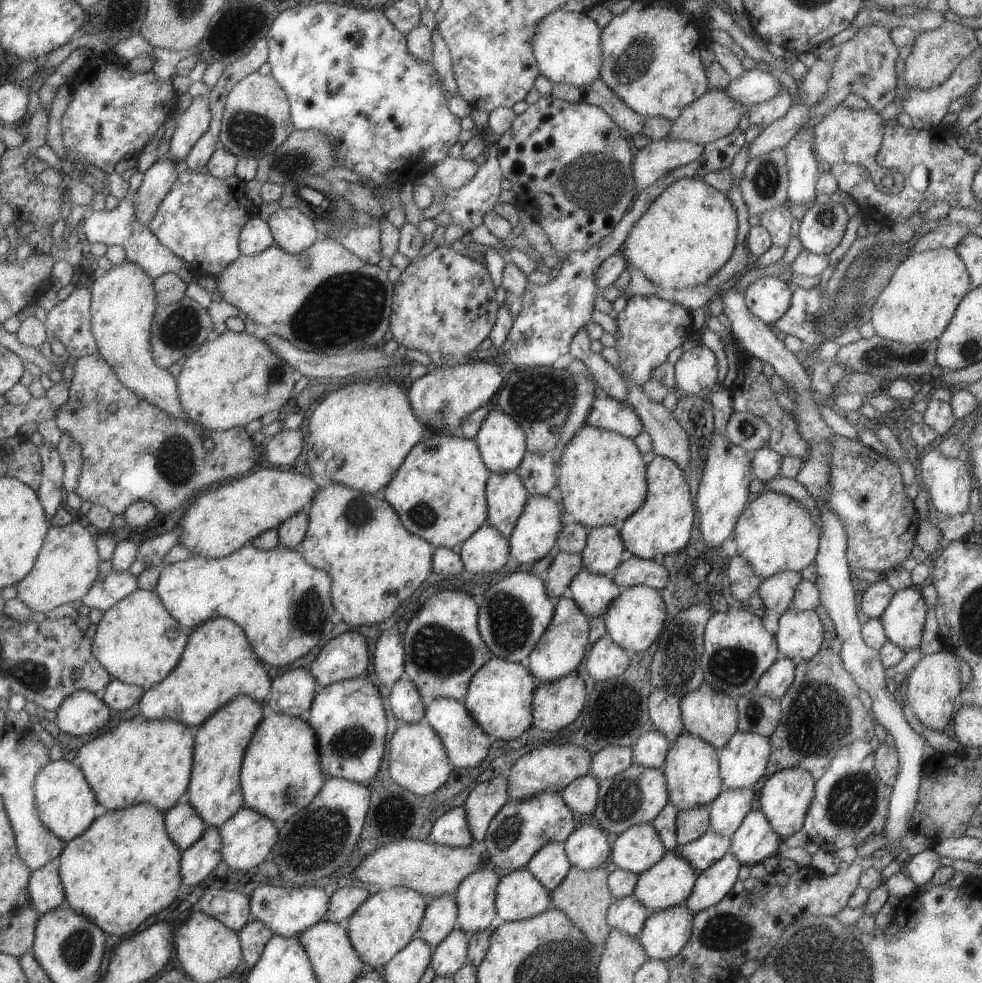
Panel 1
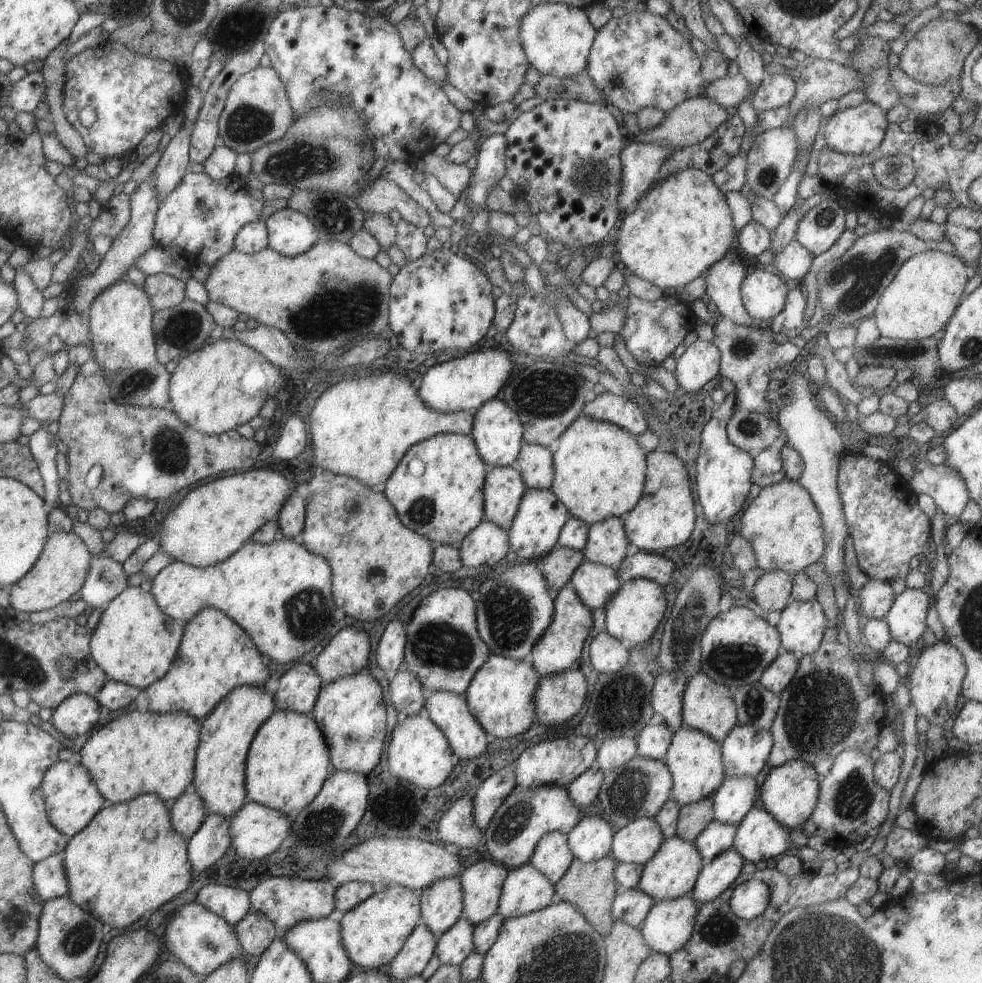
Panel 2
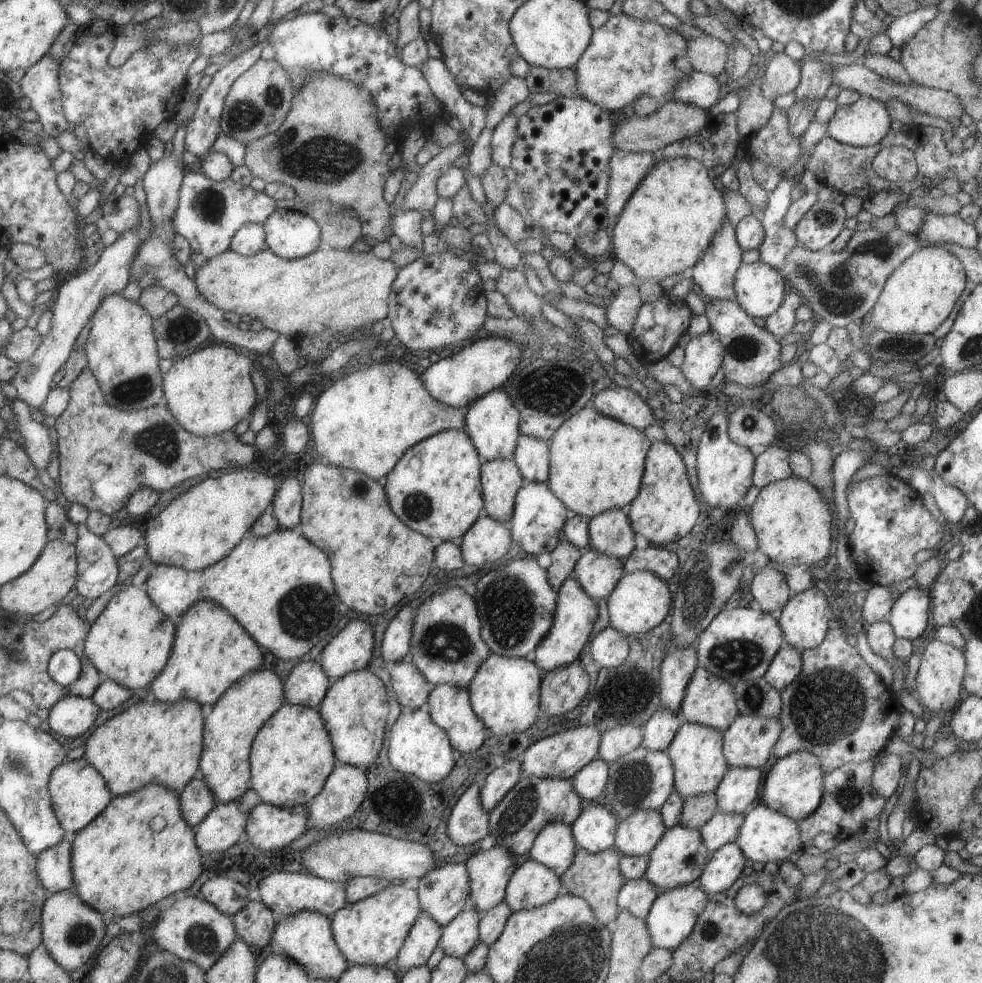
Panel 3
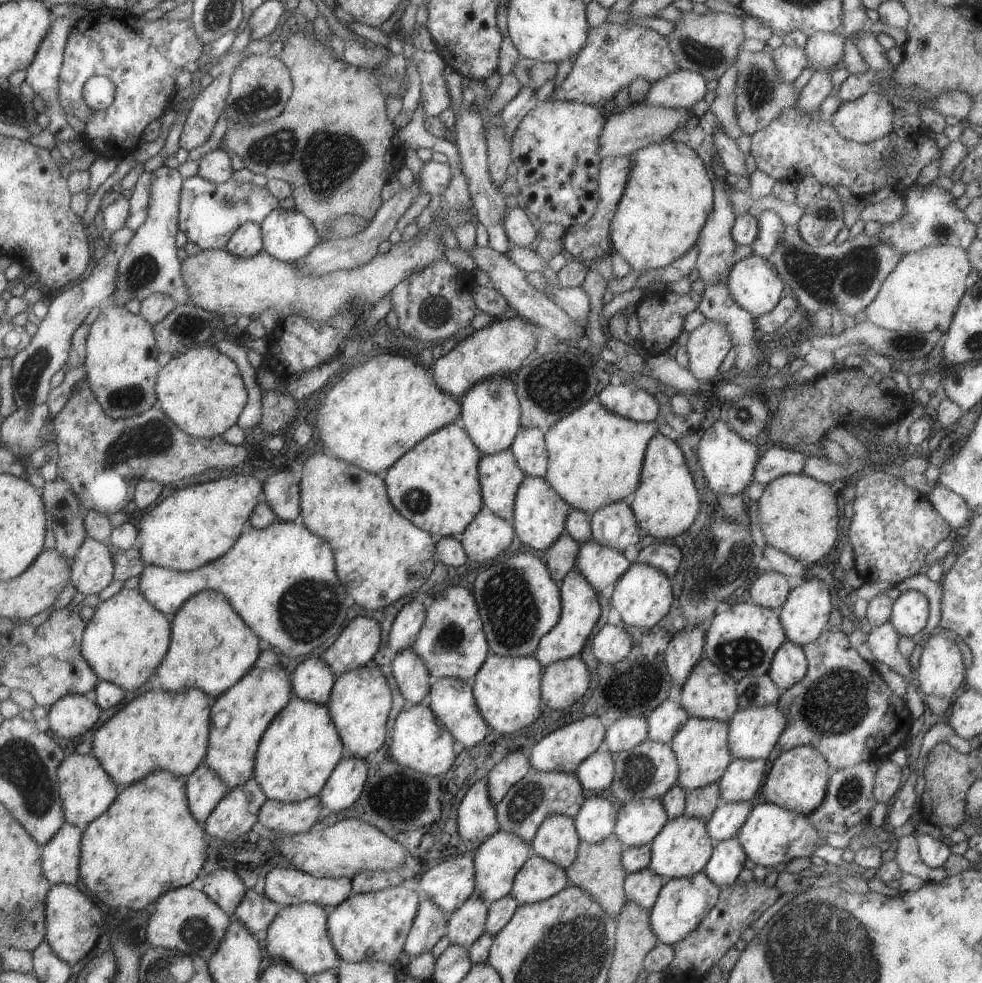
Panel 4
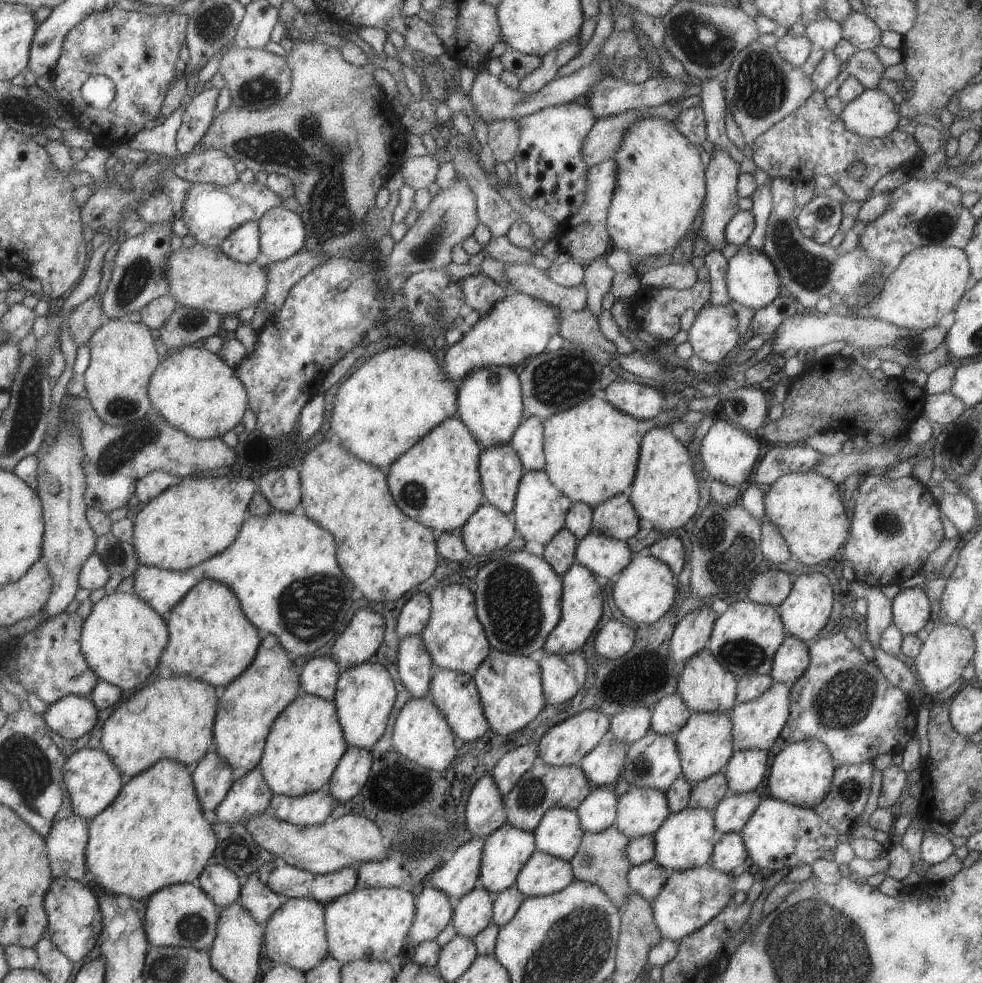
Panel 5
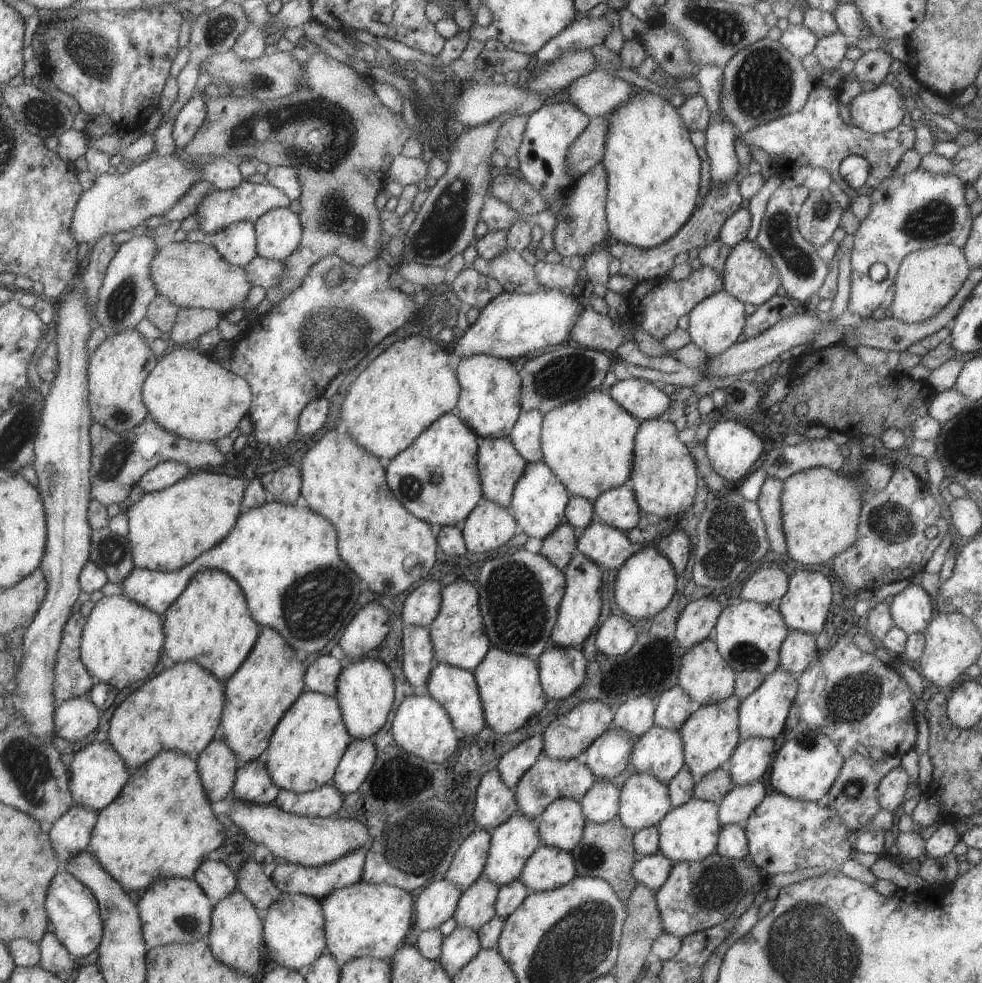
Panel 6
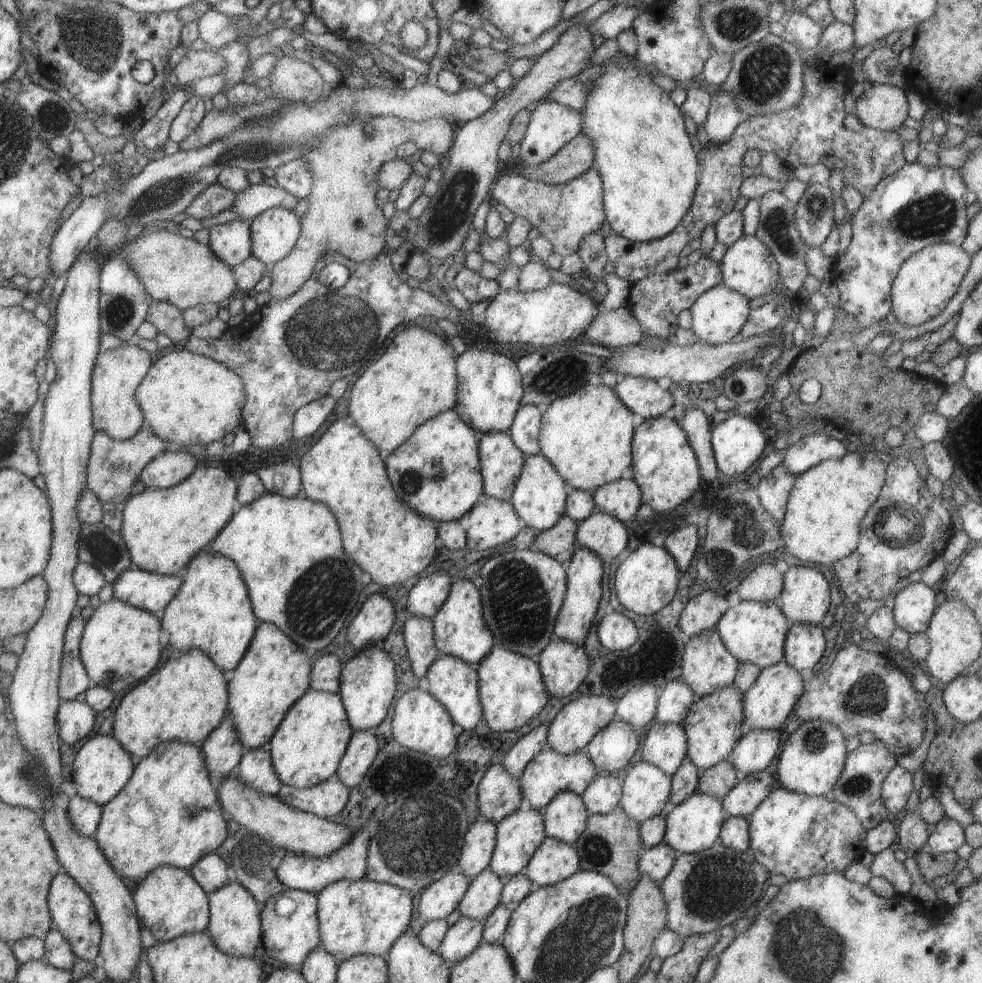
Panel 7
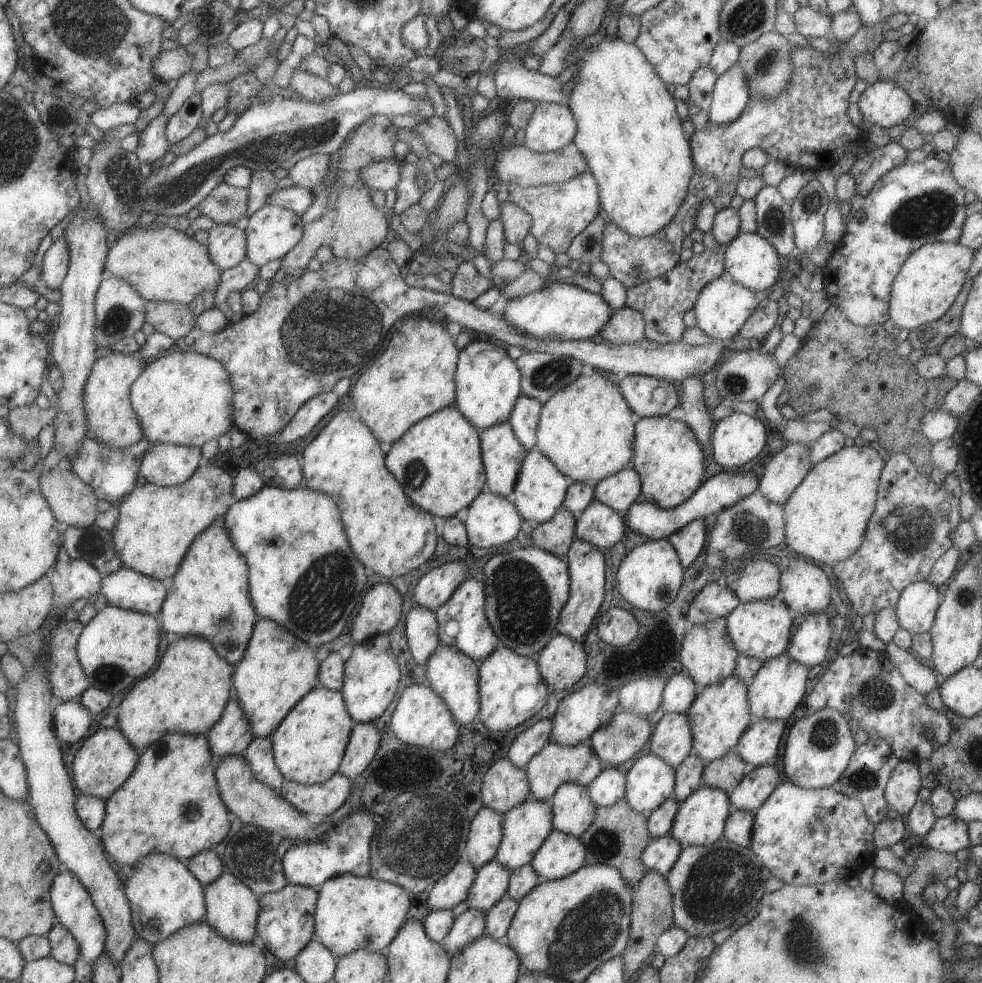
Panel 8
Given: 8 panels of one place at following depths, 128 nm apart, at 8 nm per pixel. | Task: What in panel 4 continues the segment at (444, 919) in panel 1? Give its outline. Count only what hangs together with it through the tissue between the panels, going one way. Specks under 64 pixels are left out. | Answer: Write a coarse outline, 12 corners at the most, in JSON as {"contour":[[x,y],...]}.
{"contour":[[473,857],[429,868],[417,888],[448,918],[476,890]]}

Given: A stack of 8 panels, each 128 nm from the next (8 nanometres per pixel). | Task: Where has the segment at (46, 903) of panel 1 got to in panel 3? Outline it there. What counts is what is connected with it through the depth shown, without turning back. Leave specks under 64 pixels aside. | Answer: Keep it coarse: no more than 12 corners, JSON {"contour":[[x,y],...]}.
{"contour":[[63,761],[48,782],[67,834],[36,855],[44,890],[69,891],[71,839],[111,802],[91,764]]}

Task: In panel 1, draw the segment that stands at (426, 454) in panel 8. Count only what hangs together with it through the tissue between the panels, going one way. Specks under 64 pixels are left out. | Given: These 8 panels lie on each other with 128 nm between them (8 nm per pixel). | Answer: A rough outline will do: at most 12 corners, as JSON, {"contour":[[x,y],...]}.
{"contour":[[433,432],[383,498],[405,530],[453,548],[486,521],[475,439]]}

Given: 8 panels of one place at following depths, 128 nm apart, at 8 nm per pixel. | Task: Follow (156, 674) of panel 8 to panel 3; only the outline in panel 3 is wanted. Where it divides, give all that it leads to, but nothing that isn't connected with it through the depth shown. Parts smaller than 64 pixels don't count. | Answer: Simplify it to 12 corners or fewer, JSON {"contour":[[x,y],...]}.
{"contour":[[139,700],[82,757],[113,797],[199,773],[205,711]]}

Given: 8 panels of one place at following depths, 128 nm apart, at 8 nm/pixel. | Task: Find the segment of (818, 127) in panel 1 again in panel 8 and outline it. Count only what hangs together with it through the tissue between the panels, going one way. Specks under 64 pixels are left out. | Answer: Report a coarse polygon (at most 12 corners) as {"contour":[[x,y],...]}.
{"contour":[[878,79],[857,99],[866,124],[905,124],[914,102],[895,81]]}

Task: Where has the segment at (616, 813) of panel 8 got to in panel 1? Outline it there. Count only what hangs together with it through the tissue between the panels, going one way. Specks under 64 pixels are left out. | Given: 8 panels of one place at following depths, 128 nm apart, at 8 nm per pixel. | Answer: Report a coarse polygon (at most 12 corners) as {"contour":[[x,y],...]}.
{"contour":[[609,865],[571,866],[550,892],[593,946],[610,930]]}

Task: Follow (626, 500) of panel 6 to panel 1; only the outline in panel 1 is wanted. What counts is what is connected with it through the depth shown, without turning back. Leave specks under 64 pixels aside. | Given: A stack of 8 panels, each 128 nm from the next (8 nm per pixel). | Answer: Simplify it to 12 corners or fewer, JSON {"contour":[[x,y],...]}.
{"contour":[[618,527],[587,531],[583,568],[611,578],[625,550]]}

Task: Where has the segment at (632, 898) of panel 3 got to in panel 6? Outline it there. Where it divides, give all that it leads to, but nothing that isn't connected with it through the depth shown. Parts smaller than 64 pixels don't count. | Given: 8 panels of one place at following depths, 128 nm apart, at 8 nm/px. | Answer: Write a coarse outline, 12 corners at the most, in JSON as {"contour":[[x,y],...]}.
{"contour":[[661,852],[638,856],[631,867],[636,883],[654,893],[673,862]]}

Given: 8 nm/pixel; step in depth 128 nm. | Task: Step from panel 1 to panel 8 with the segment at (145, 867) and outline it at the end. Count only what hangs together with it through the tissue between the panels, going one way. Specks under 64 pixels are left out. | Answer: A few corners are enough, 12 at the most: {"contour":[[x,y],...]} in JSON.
{"contour":[[171,732],[104,801],[102,849],[131,869],[229,832],[206,735]]}

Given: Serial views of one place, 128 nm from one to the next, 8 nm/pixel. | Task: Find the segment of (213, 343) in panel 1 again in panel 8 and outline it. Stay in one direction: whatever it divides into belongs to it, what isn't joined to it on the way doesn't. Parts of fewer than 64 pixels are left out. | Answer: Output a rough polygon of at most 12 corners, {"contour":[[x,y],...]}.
{"contour":[[172,347],[129,402],[151,444],[200,447],[231,428],[220,362]]}

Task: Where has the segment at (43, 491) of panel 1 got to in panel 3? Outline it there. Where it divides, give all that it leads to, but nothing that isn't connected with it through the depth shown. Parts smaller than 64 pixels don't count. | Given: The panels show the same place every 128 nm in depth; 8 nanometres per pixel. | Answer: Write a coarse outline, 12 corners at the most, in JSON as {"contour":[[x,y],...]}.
{"contour":[[20,398],[8,403],[24,451],[37,470],[51,458],[47,427]]}

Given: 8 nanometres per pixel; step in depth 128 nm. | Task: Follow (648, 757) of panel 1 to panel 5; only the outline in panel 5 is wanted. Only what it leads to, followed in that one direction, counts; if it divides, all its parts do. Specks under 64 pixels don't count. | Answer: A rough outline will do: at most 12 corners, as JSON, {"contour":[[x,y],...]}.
{"contour":[[677,692],[660,698],[650,729],[679,732],[691,713]]}

